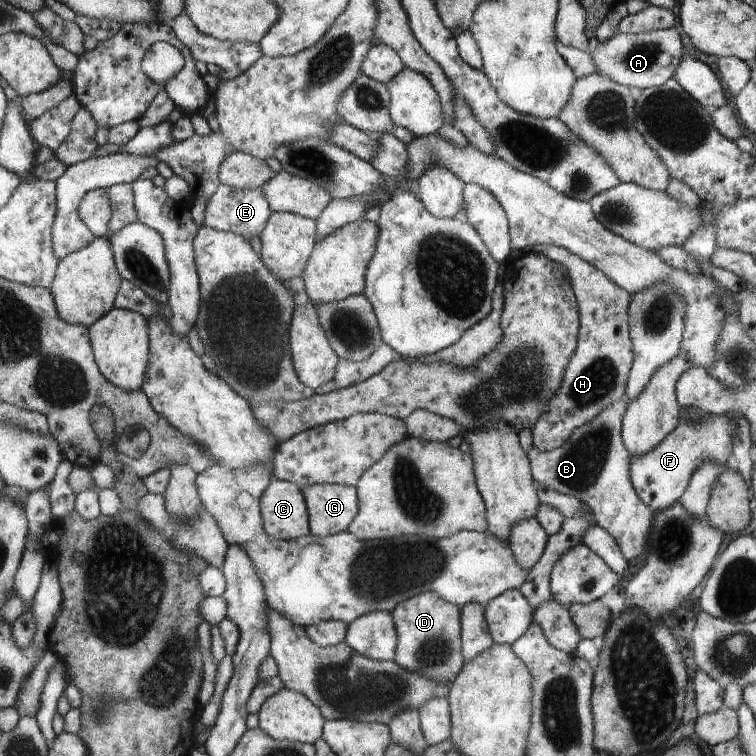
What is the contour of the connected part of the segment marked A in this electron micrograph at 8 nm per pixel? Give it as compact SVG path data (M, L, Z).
M671 27L634 35L617 32L607 39L607 42L597 44L590 57L598 74L627 88L639 88L640 92L644 88L656 87L671 79L681 62L682 54L680 38Z

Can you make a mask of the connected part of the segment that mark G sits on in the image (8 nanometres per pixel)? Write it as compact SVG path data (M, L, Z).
M327 483L307 485L301 489L315 536L325 538L348 531L360 512L356 486Z

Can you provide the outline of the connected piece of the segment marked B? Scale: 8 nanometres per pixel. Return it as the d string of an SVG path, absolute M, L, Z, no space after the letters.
M626 398L613 401L587 424L573 430L559 448L540 451L532 446L526 457L535 484L580 500L590 511L595 524L615 541L621 556L631 562L645 552L654 516L637 498L628 477L630 454L620 439L622 416L627 405Z

